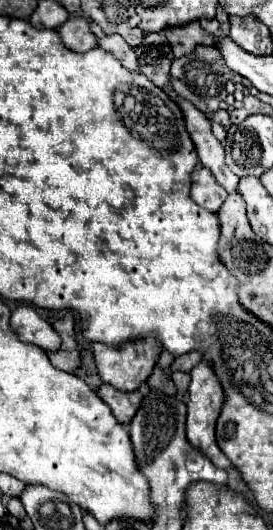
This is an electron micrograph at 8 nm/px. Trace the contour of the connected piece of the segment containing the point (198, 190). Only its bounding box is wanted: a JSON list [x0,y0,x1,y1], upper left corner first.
[191,162,227,212]

